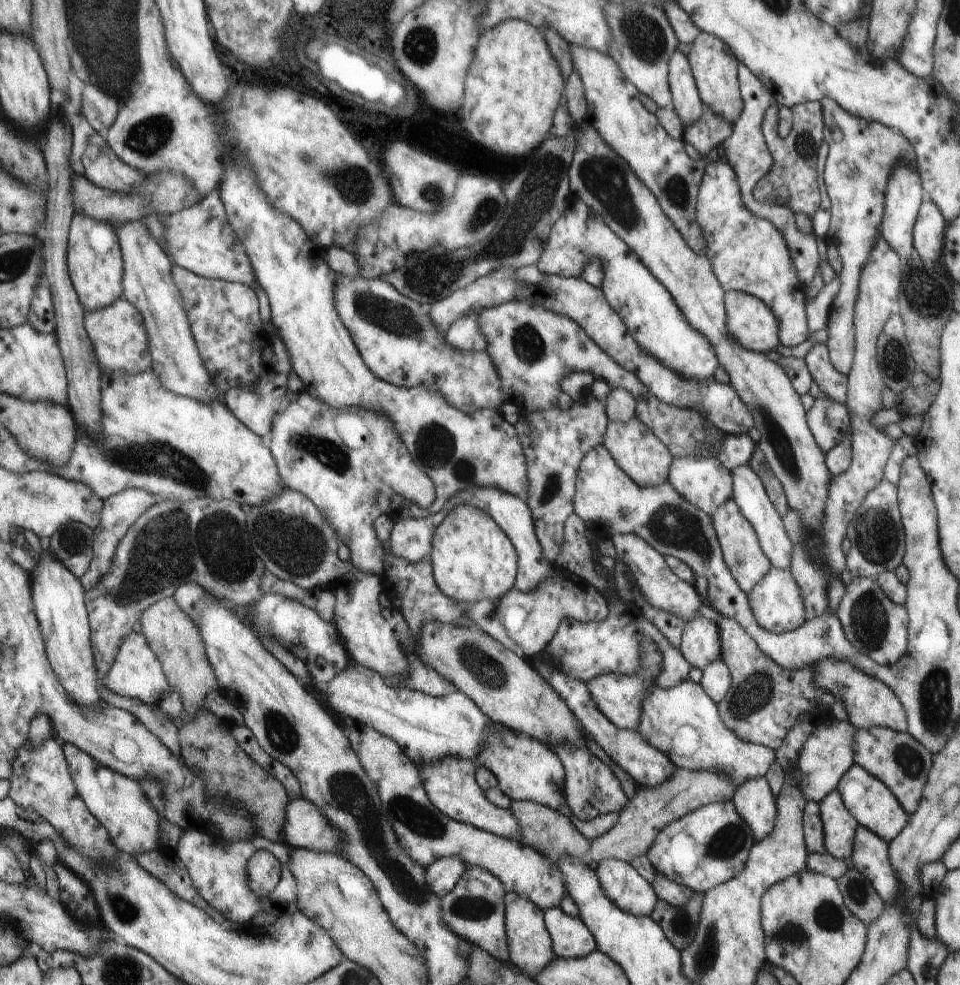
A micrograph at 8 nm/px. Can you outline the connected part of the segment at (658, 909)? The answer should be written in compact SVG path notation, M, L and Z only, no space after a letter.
M693 894L685 906L671 906L663 900L655 902L651 920L659 924L665 938L679 950L683 950L697 934L703 894Z

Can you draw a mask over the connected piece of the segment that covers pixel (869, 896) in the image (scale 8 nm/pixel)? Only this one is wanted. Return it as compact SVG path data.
M853 866L847 868L839 878L839 894L843 896L845 906L865 924L871 924L879 918L885 908L885 900L873 890L871 882L857 872Z

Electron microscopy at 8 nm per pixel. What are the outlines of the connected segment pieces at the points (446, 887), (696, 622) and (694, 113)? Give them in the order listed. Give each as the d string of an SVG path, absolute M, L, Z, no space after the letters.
M441 858L427 866L427 884L435 898L443 898L449 890L457 886L459 876L467 870L463 858Z
M703 616L689 620L683 628L679 650L691 668L703 672L703 668L711 666L711 662L721 660L719 626Z
M675 50L669 58L669 90L677 118L681 118L683 128L691 128L691 124L697 122L697 118L701 118L705 106L701 102L697 82L691 74L689 60L681 50Z

